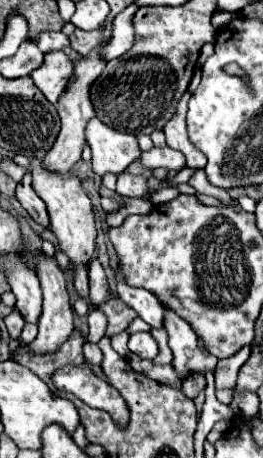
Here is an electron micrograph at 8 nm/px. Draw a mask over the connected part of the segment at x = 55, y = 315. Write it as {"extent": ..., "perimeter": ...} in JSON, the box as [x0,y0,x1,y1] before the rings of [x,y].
{"extent":[31,252,73,352],"perimeter":[[[43,252],[39,258],[39,280],[43,290],[43,314],[39,318],[39,336],[31,342],[33,352],[57,350],[73,332],[73,308],[65,290],[65,278],[55,258],[47,258]]]}

